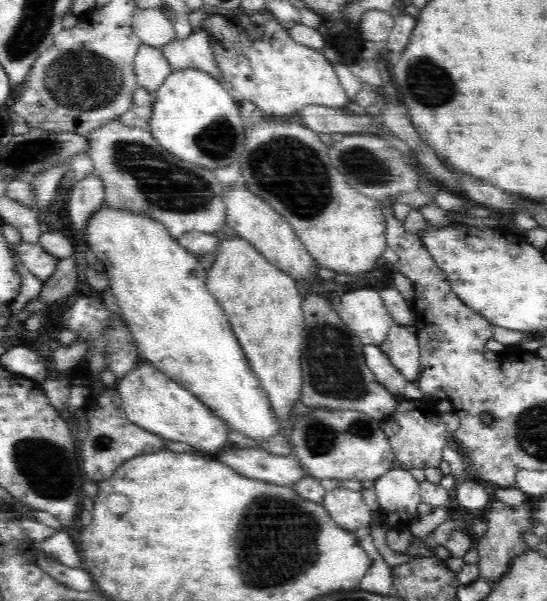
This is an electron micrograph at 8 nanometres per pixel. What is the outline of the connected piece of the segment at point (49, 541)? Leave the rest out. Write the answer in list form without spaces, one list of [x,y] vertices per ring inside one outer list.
[[[58,529],[52,537],[47,537],[39,542],[39,550],[42,555],[59,561],[62,565],[80,567],[81,558],[79,550],[72,540],[74,533],[69,530]]]

